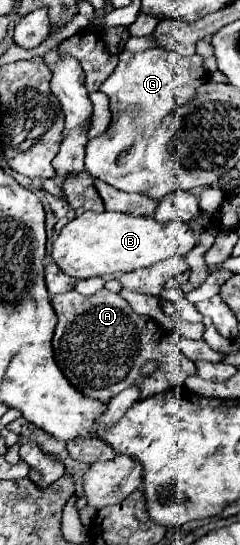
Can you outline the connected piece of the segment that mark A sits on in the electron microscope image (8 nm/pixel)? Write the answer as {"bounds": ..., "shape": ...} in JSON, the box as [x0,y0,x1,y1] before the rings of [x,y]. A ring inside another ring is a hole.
{"bounds":[51,290,195,404],"shape":[[[69,290],[51,298],[55,314],[59,318],[53,334],[55,362],[65,378],[81,390],[87,398],[95,398],[109,404],[113,396],[129,386],[141,386],[141,398],[149,398],[165,392],[167,388],[183,384],[195,374],[195,364],[187,364],[187,374],[165,374],[167,364],[157,364],[151,374],[143,374],[143,366],[151,360],[141,360],[141,330],[149,332],[155,322],[147,316],[139,316],[131,306],[111,290],[101,290],[95,296],[81,296],[77,290]],[[145,320],[145,322],[143,322]]]}

